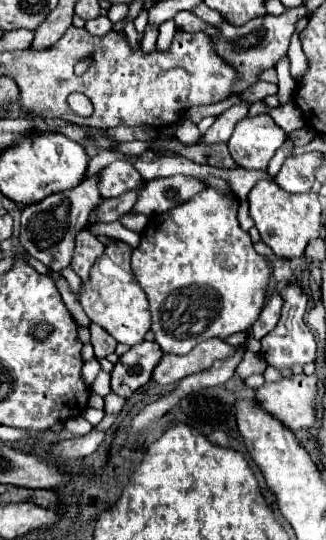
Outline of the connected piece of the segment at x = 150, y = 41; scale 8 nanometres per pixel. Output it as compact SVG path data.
M147 24L145 34L143 34L143 38L141 38L141 44L145 44L145 50L147 50L147 52L157 44L155 32L159 32L159 28L157 28L157 26L153 26L153 24Z

